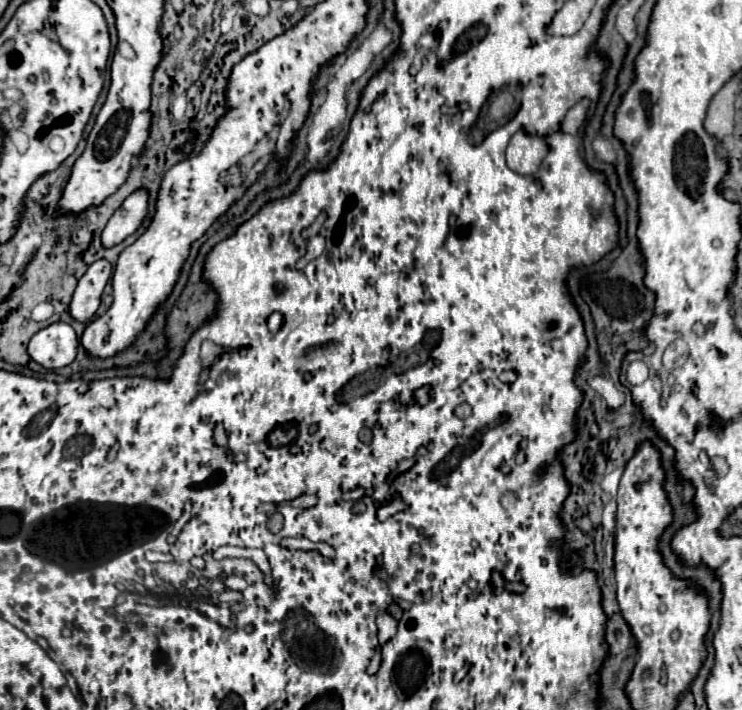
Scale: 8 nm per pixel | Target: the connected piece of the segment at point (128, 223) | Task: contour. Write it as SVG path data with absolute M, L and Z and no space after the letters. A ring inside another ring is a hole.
M138 190L132 196L128 196L106 224L102 232L102 244L110 248L120 244L126 236L134 234L146 216L146 206L148 206L148 194L144 190Z

